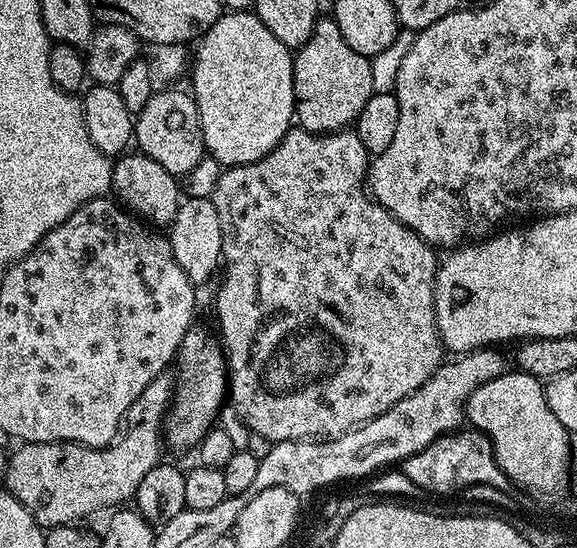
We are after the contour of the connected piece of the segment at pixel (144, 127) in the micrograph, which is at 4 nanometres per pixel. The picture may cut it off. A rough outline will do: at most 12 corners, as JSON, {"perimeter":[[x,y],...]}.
{"perimeter":[[153,91],[134,144],[175,178],[205,158],[187,91]]}

